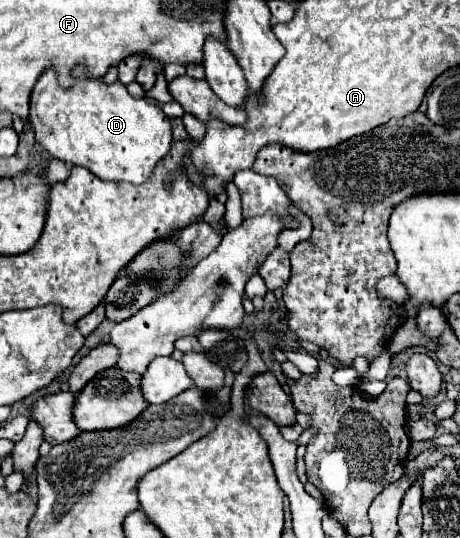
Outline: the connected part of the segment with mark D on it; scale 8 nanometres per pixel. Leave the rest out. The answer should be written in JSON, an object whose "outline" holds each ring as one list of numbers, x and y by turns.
{"outline":[[76,64,72,68,72,76,74,84,70,88,62,88,58,84,58,74,54,72,54,68,46,68,38,78,30,94,28,116,28,122,36,134,36,142,46,152,50,152,50,156,62,162,84,166,102,180,126,180,134,184,146,181,162,158,168,156,172,146,170,122,162,108,156,104,148,104,146,98,134,98,120,80,106,84,102,78,90,78,82,64]]}

